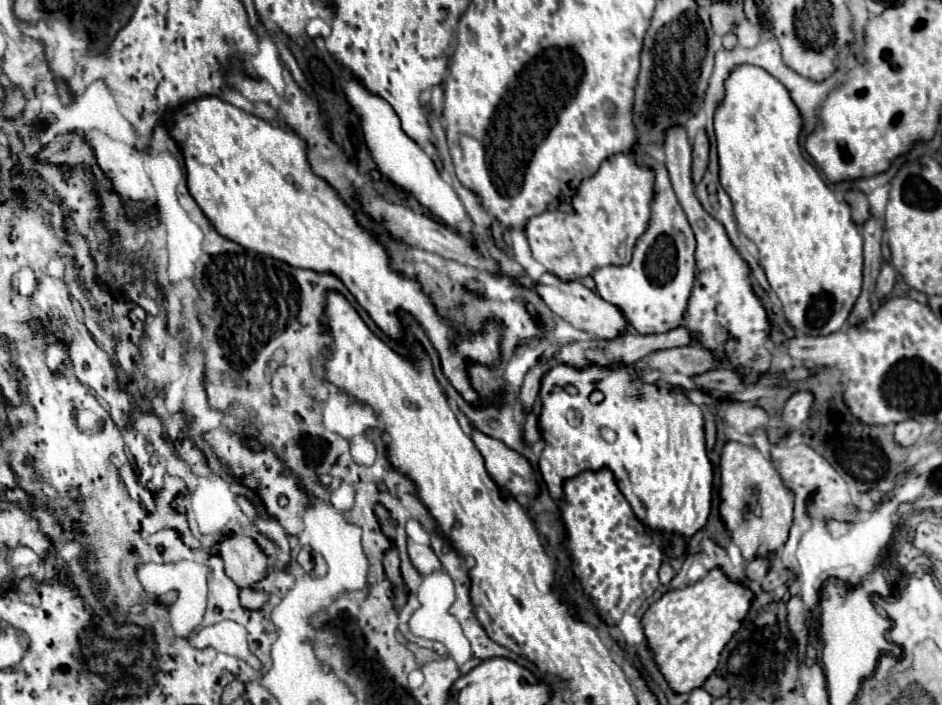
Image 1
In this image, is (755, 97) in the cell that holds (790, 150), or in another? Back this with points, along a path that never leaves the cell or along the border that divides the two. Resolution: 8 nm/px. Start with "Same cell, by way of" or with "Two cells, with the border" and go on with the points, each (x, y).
Same cell, by way of (773, 120), (766, 100)

